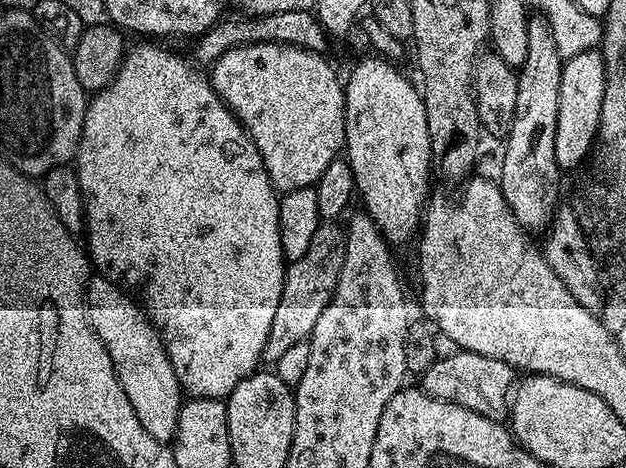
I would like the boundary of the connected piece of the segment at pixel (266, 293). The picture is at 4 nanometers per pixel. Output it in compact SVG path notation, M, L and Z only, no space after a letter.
M135 46L126 51L123 56L123 63L119 65L119 71L116 72L115 78L109 85L101 91L90 95L87 111L85 112L85 124L81 132L81 140L79 141L79 152L77 155L77 173L79 175L79 187L83 193L83 212L85 215L85 235L87 234L87 242L85 241L85 250L89 255L89 262L92 267L95 266L100 275L108 278L110 282L120 286L122 290L126 290L136 302L142 306L143 311L147 313L147 319L155 325L159 335L163 337L163 345L167 347L167 354L171 357L173 364L173 372L179 381L179 389L183 391L188 399L193 398L218 398L226 399L228 394L233 392L233 388L237 388L237 384L241 384L241 380L245 380L249 375L256 373L260 369L263 362L263 349L267 343L269 336L269 328L273 328L273 316L277 316L277 304L281 304L281 292L283 291L283 276L285 273L285 259L281 252L281 232L279 231L279 198L275 185L269 180L267 169L263 166L261 160L261 152L257 152L257 148L253 144L253 140L247 135L247 129L241 125L239 119L235 117L235 113L223 103L221 96L211 86L210 77L206 73L203 74L199 70L200 67L194 61L182 58L179 54L174 54L171 50L162 50L159 46Z

